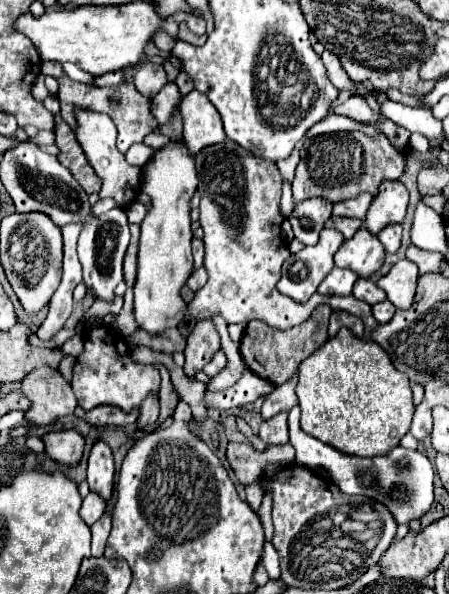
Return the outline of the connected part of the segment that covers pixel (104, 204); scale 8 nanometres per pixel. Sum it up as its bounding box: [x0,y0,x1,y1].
[90,197,116,217]

